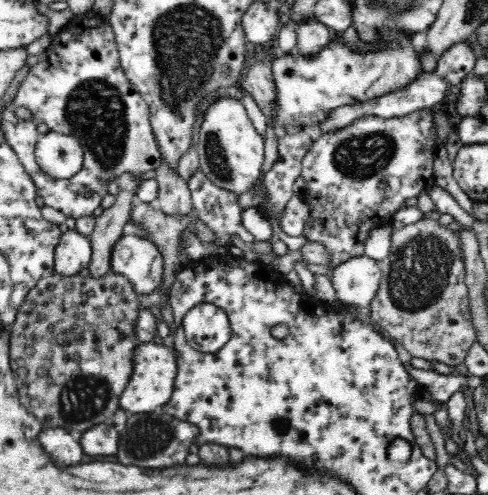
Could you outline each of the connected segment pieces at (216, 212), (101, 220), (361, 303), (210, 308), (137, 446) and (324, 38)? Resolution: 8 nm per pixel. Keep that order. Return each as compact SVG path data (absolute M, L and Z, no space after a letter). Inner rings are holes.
M200 169L190 178L188 186L195 212L218 237L215 243L218 247L224 249L226 245L228 250L230 241L233 241L233 244L254 241L250 233L241 228L240 220L243 210L236 202L238 200L236 194L211 184L204 174L201 174Z
M126 174L118 178L120 194L112 208L104 210L97 218L96 227L90 236L92 255L88 264L89 276L92 280L110 273L112 248L123 235L124 226L128 223L132 196L137 192L140 177Z
M362 256L339 264L332 271L331 283L337 300L346 306L370 311L381 278L379 264L368 256Z
M204 302L196 304L183 319L185 339L203 353L218 352L230 340L231 325L223 308Z
M156 409L152 412L127 414L126 426L118 432L118 452L116 460L120 464L132 464L140 468L168 468L176 464L184 464L190 453L192 440L196 438L196 426L174 419L174 417Z
M308 16L300 20L297 25L297 51L304 56L318 54L324 44L327 44L332 36L332 31L324 26L315 16Z

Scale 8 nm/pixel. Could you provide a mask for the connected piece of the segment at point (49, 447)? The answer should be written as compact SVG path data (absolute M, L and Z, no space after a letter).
M60 427L42 428L39 441L49 458L56 462L64 462L66 466L78 464L84 456L79 441Z

